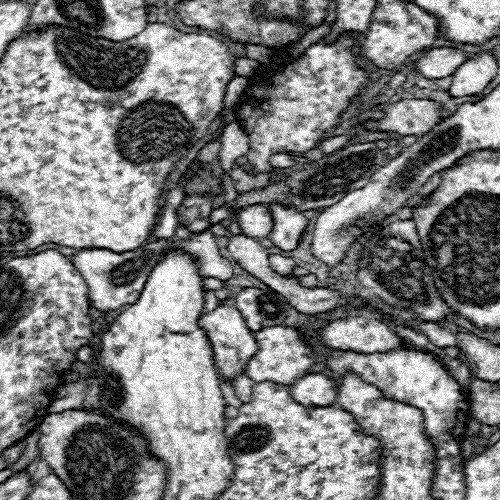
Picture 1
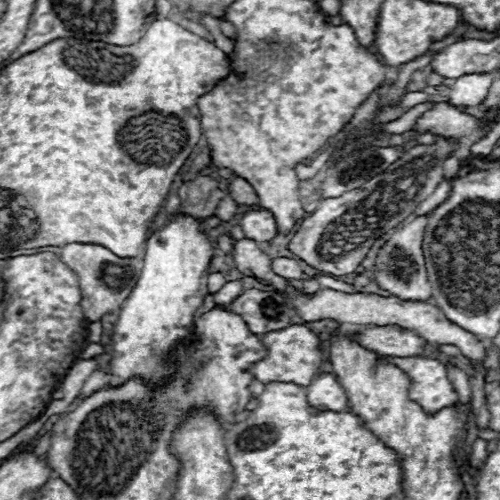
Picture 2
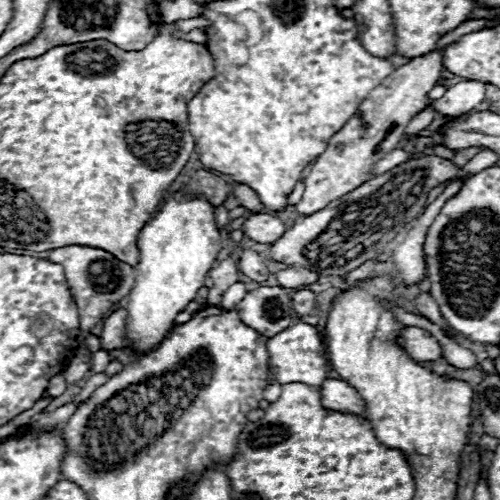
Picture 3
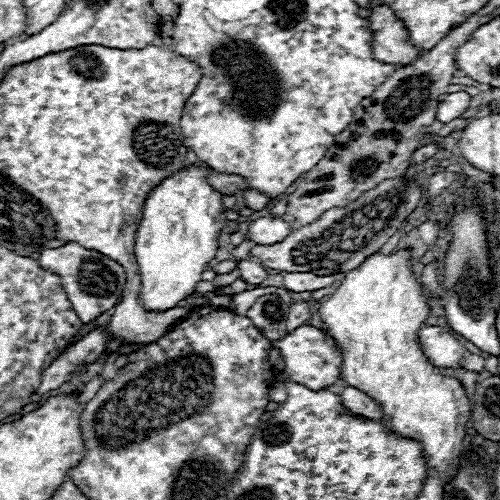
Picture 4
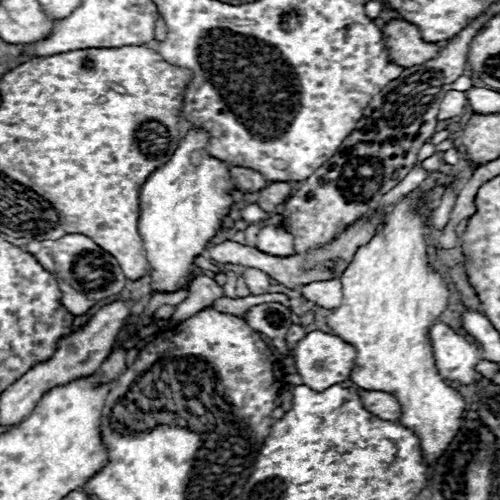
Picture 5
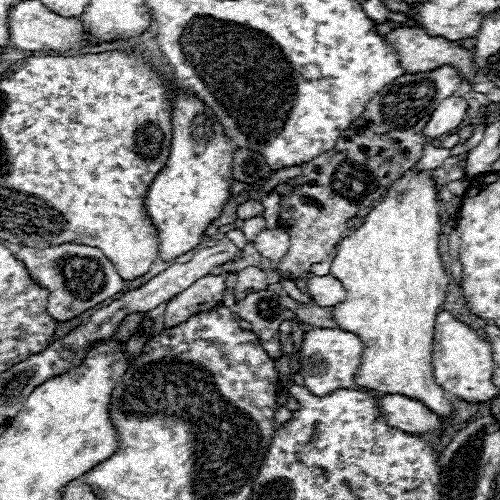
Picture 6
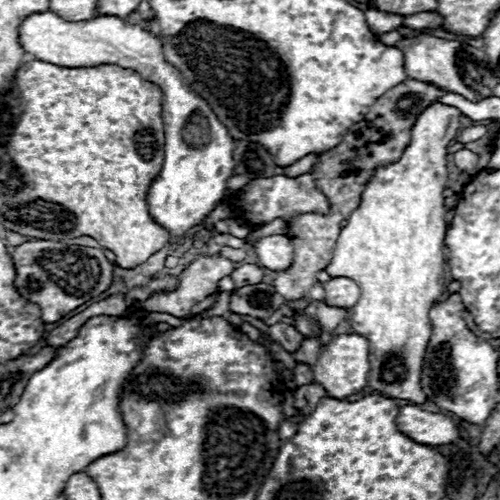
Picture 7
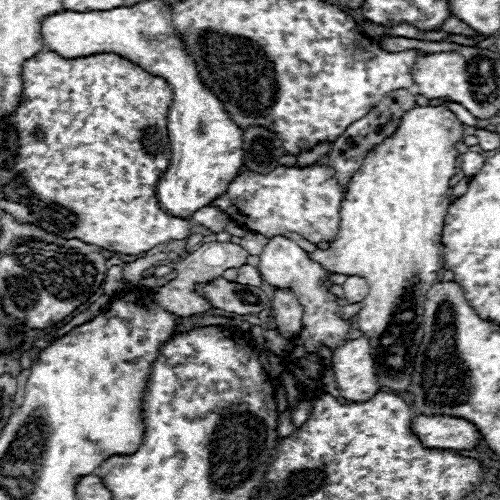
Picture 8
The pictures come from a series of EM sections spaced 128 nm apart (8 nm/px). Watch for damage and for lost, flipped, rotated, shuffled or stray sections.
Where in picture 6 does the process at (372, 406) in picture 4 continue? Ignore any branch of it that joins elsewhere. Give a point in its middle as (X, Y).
(413, 417)

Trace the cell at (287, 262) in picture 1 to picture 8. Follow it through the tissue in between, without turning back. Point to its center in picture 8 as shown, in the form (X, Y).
(356, 288)

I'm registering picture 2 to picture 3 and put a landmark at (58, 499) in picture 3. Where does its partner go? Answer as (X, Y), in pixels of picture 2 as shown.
(58, 499)

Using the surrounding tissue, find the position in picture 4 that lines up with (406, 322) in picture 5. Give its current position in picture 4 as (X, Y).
(406, 318)

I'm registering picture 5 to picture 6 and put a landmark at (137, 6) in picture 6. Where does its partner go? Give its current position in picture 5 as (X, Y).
(142, 7)

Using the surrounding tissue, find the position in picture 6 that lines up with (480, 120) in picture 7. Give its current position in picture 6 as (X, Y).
(482, 120)

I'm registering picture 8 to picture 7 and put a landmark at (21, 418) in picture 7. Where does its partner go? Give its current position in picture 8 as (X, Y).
(25, 421)

